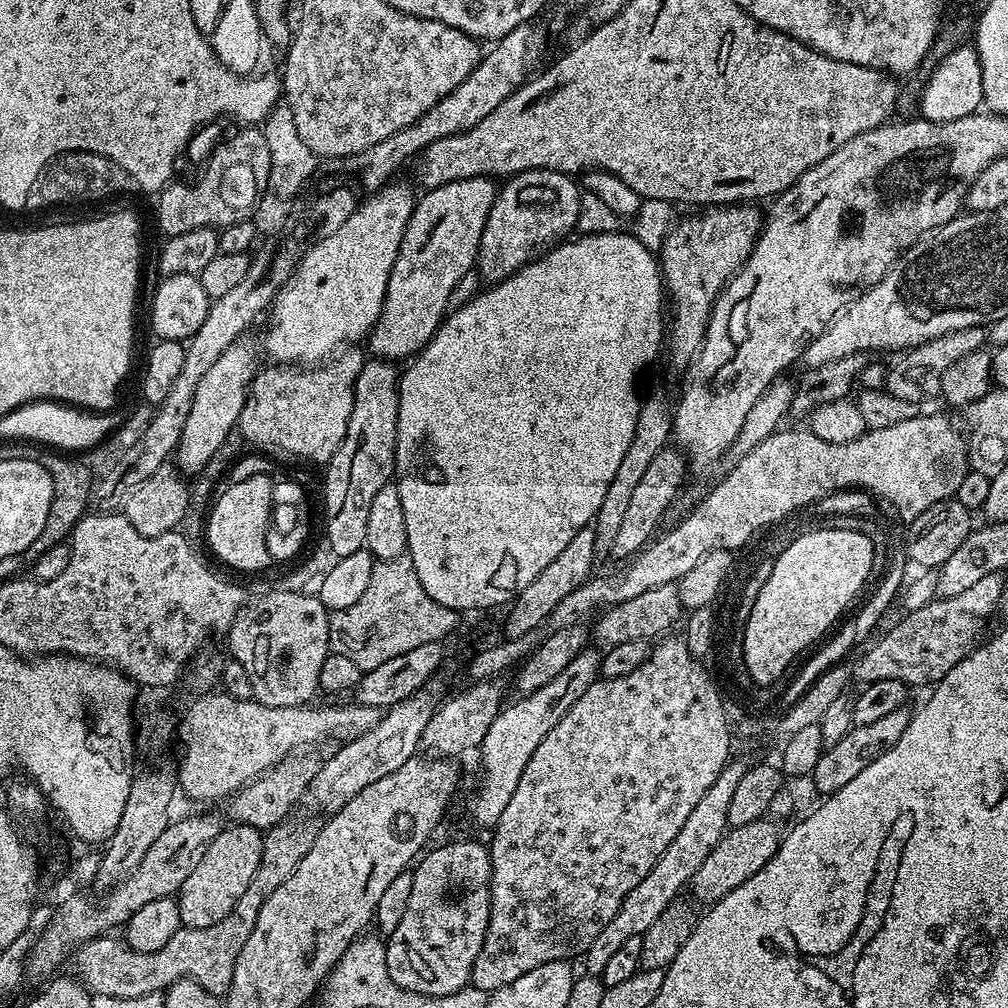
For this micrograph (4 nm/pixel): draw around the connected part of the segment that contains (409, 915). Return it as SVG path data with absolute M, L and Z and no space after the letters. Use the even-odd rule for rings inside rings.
M456 840L453 844L444 844L441 848L434 849L433 852L431 850L425 851L415 865L412 877L414 878L414 890L410 890L410 903L406 906L406 915L402 918L402 922L398 922L398 927L394 930L394 934L387 937L386 940L388 946L386 950L386 966L390 970L390 978L394 978L394 982L398 982L400 988L414 990L418 994L426 994L427 996L454 994L458 990L469 987L478 952L482 950L482 944L486 938L486 930L490 922L490 910L492 909L491 851L485 845L483 848L482 845L475 844L472 840Z

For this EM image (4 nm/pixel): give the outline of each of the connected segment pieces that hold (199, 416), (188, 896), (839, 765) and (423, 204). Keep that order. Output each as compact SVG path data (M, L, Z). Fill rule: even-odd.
M237 342L230 346L230 350L222 350L218 362L210 366L210 371L203 376L202 382L198 382L198 390L194 390L194 406L190 406L190 418L186 418L180 445L176 447L174 453L175 467L181 473L201 472L206 462L214 458L218 446L226 442L226 438L240 423L242 406L248 397L252 379L256 377L258 371L256 352L250 345L244 343Z
M238 823L228 827L221 830L218 838L214 838L214 842L201 851L198 866L194 866L190 878L182 882L178 903L183 927L205 928L214 926L214 922L222 922L222 918L234 910L234 902L246 894L246 886L250 886L254 878L254 870L258 870L264 845L261 829Z
M908 706L892 710L890 714L878 718L875 722L855 725L848 731L846 738L842 738L842 742L834 742L834 746L825 748L822 758L818 758L818 766L814 766L810 777L810 783L821 792L821 797L833 796L853 778L858 778L858 774L862 774L862 770L870 766L870 762L878 762L878 758L882 758L882 754L886 754L890 746L896 745L902 734L906 734L906 726L910 726L912 714L913 709Z
M479 176L469 180L455 180L446 186L429 188L423 193L424 196L421 195L417 199L410 214L410 222L406 222L406 230L402 234L398 258L394 258L394 266L390 270L390 282L386 282L382 314L366 337L366 344L372 347L373 357L393 362L401 362L400 360L404 359L407 361L419 354L432 341L432 337L446 319L446 313L452 303L452 291L454 286L458 286L458 278L462 278L477 267L476 255L480 252L482 230L486 226L490 206L494 206L497 191L497 185L489 177Z

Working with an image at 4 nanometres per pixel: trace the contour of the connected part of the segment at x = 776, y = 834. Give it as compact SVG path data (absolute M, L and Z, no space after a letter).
M771 818L746 822L746 826L729 828L724 833L722 842L718 842L718 846L710 850L706 862L698 866L698 874L694 874L690 892L693 892L704 906L718 903L726 894L730 894L730 890L742 886L746 878L754 878L754 874L758 874L758 870L762 870L762 866L766 866L766 862L774 858L774 854L780 848L781 839L781 825Z

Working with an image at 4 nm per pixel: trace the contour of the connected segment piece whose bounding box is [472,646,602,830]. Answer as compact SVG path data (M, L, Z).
M589 646L581 650L578 658L558 674L558 678L546 682L538 690L521 695L514 704L509 703L501 708L498 718L490 722L490 730L486 730L486 738L480 743L480 768L484 771L484 789L476 796L472 804L472 820L480 828L491 830L496 827L498 818L502 818L502 810L506 810L510 797L514 795L514 786L518 786L518 778L522 778L522 770L526 770L526 762L530 762L530 754L538 750L542 738L562 722L566 710L574 706L576 700L586 694L588 687L598 679L601 653Z

